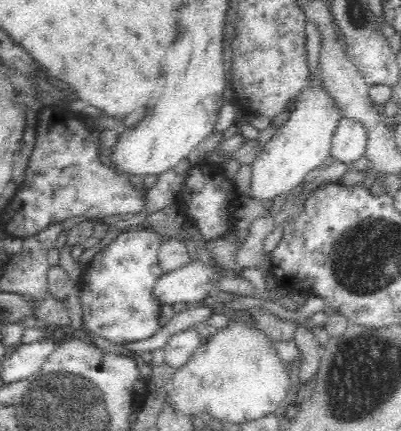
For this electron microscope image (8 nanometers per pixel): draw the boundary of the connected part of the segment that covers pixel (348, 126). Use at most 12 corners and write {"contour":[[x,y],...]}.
{"contour":[[342,118],[330,156],[357,166],[367,145],[367,127]]}

